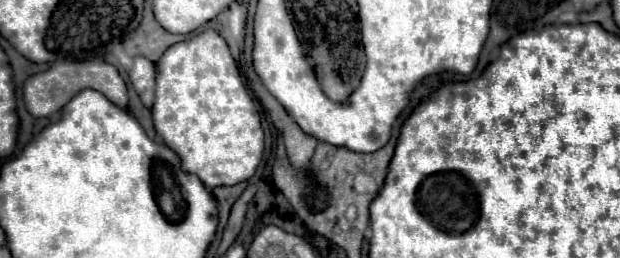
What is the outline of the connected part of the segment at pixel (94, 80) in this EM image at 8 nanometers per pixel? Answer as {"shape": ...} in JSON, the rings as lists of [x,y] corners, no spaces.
{"shape":[[[61,61],[61,63],[53,63],[51,69],[47,69],[45,73],[31,75],[25,81],[23,95],[25,95],[27,111],[33,117],[55,119],[61,115],[61,109],[83,89],[95,89],[95,91],[103,93],[117,107],[121,107],[121,109],[127,107],[127,85],[121,79],[119,71],[105,61]]]}

